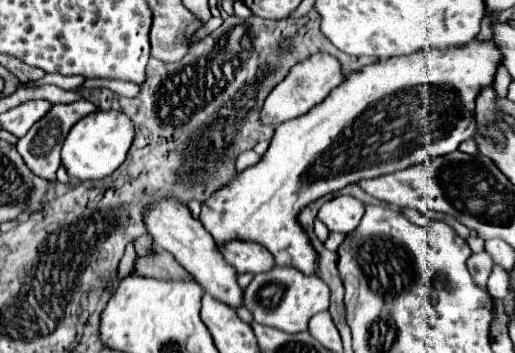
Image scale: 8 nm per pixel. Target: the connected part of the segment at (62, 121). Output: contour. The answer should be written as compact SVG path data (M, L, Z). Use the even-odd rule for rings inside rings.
M85 99L69 103L69 105L53 105L51 113L47 113L41 121L37 121L37 125L33 125L33 129L29 129L29 133L25 137L21 137L19 143L17 143L17 151L23 157L25 165L31 169L31 173L41 177L41 179L45 179L49 185L57 183L57 175L55 173L57 173L57 169L61 165L59 153L61 153L61 145L63 145L67 133L71 131L71 127L79 119L83 119L89 113L95 113L95 111L97 111L97 107L91 101L85 101Z

